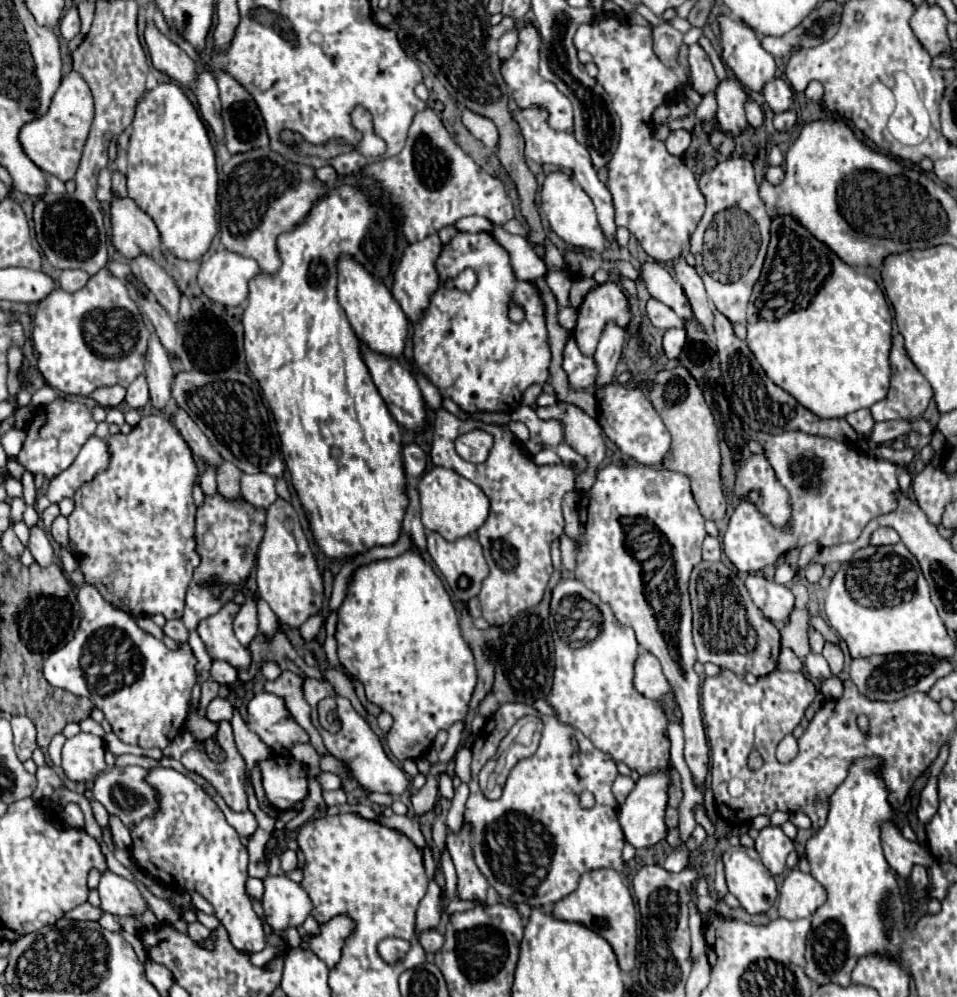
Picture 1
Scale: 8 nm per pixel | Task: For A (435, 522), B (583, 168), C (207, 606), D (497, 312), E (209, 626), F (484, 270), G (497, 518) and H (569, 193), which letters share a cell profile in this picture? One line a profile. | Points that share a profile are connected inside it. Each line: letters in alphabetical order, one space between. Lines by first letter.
A
B
C
D F
E
G
H

